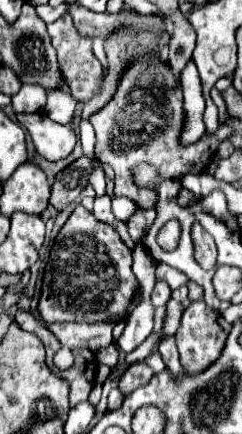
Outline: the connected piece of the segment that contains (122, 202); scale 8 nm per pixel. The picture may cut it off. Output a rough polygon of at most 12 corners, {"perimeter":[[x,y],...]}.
{"perimeter":[[126,197],[112,198],[112,212],[126,221],[137,209]]}

